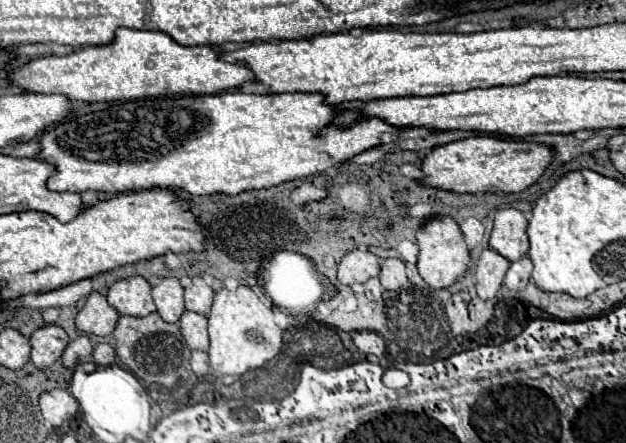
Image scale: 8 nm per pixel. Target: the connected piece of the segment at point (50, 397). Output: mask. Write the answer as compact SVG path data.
M53 389L39 397L39 407L47 423L51 423L53 427L61 427L65 421L71 421L77 417L79 403L69 391Z

